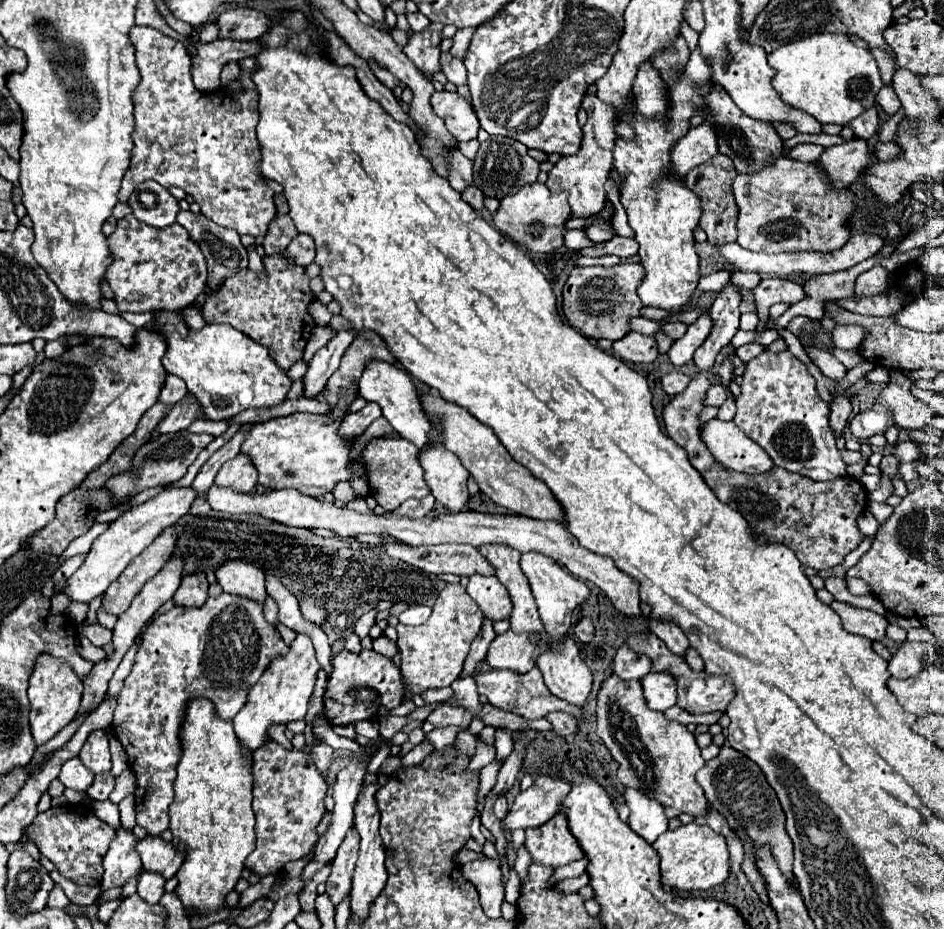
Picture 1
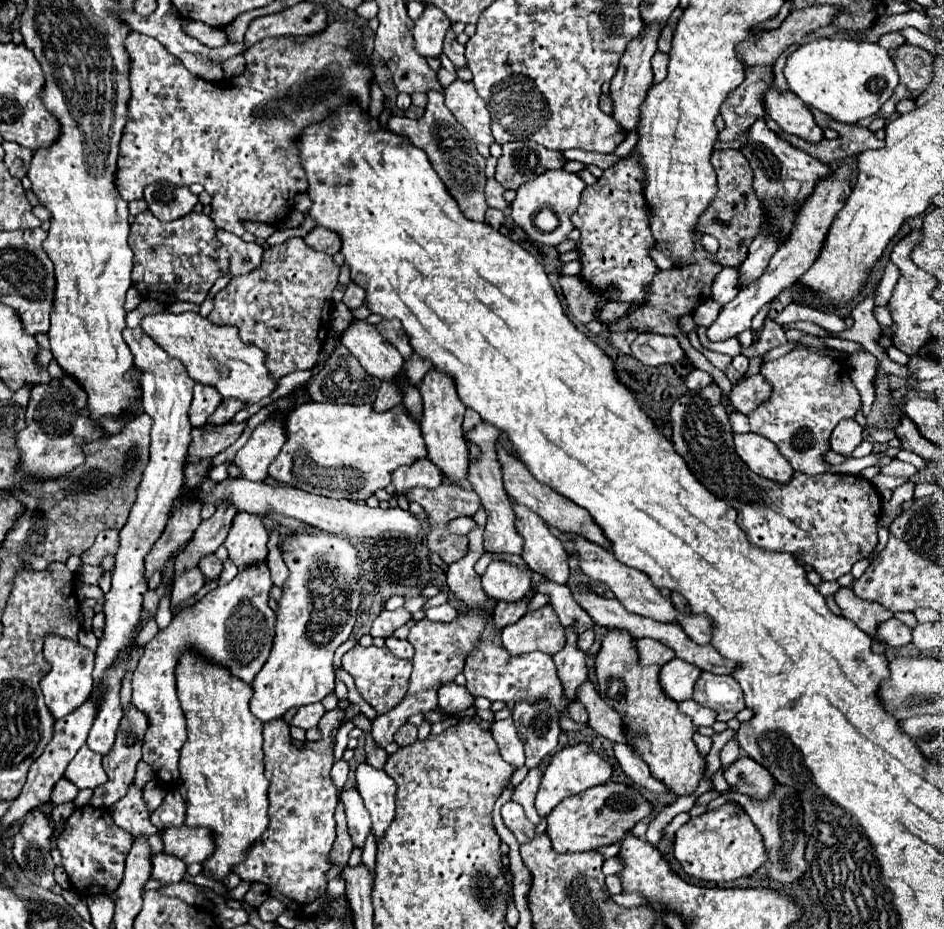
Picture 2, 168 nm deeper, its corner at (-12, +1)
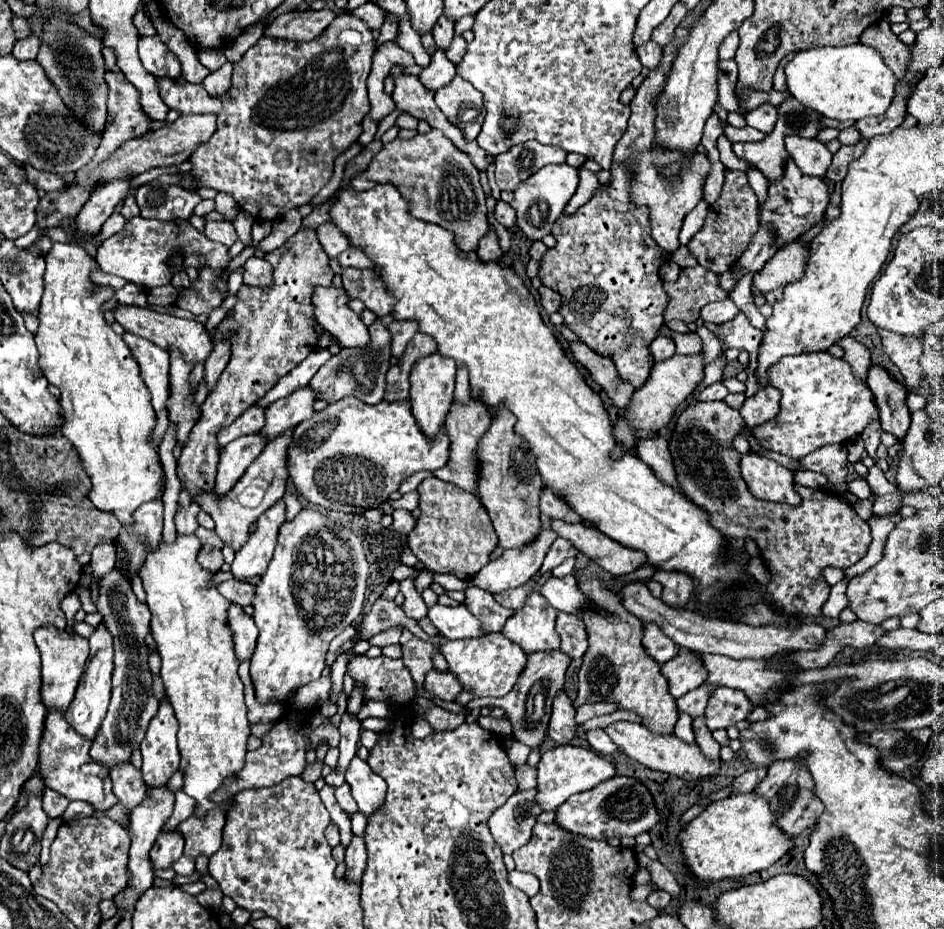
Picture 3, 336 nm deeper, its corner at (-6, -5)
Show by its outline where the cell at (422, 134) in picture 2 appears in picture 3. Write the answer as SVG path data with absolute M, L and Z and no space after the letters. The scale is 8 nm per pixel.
M436 129L408 141L394 139L392 143L386 143L372 159L368 169L350 181L356 193L368 191L380 183L396 183L396 189L400 189L404 199L410 203L410 213L420 221L440 225L454 233L456 245L462 251L476 251L480 237L484 237L484 233L490 229L478 169L472 165L466 153L458 151L452 141L448 141Z

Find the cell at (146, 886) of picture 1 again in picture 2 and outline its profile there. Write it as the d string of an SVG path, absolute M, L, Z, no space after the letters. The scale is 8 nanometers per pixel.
M158 853L152 859L152 877L154 879L170 885L170 883L180 883L184 879L184 875L186 875L186 865L180 859L166 855L166 853Z

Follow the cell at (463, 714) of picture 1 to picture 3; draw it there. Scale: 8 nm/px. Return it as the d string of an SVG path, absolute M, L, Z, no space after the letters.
M432 669L426 673L424 685L434 697L440 697L444 701L454 701L454 697L462 691L462 685L456 681L456 675L452 675L452 671Z

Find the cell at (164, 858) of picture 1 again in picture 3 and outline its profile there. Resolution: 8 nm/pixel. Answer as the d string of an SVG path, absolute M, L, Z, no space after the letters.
M216 809L216 813L208 813L208 817L188 817L184 823L178 825L178 833L184 837L186 847L184 855L198 857L198 855L214 855L222 845L222 829L224 829L226 817Z

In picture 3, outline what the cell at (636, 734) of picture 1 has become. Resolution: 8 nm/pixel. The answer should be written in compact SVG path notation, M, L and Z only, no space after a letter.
M582 575L578 577L578 585L580 591L592 601L592 605L604 613L598 613L594 607L580 613L588 633L588 651L584 653L584 661L578 673L580 683L574 707L578 709L580 705L594 701L616 701L620 709L632 709L642 715L648 729L656 733L672 733L678 721L676 699L668 693L668 681L660 673L660 665L648 657L642 645L644 623L622 605L620 593L612 593L608 587L604 587L604 581Z

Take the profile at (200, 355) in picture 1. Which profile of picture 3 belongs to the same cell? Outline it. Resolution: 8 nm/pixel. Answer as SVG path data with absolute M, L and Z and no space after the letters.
M122 305L114 311L114 319L124 327L124 331L130 331L134 335L140 335L164 349L168 349L170 345L178 347L184 361L190 361L190 363L200 363L200 361L206 361L208 355L212 353L212 341L208 339L206 331L204 331L204 325L200 321L188 321L188 319L180 319L180 317L174 317L170 313L160 313L160 311L154 311L152 307L136 307L136 305Z

